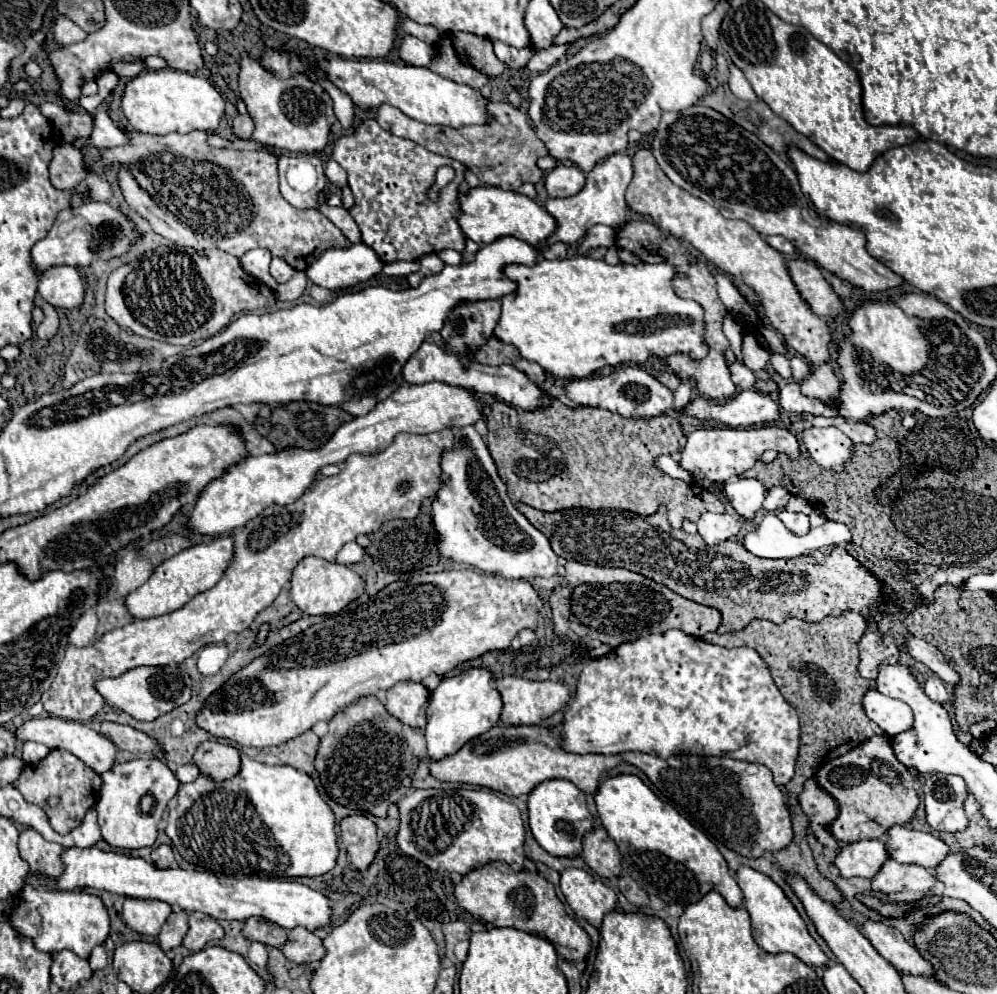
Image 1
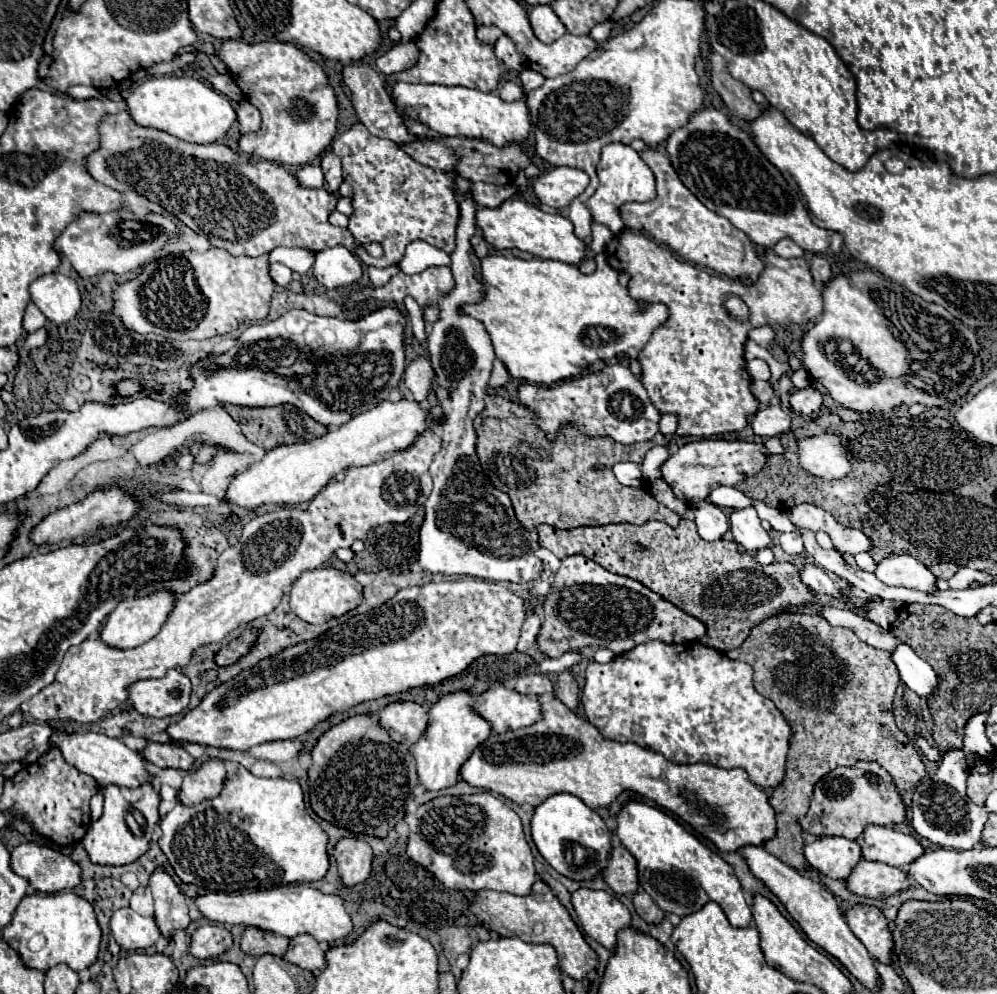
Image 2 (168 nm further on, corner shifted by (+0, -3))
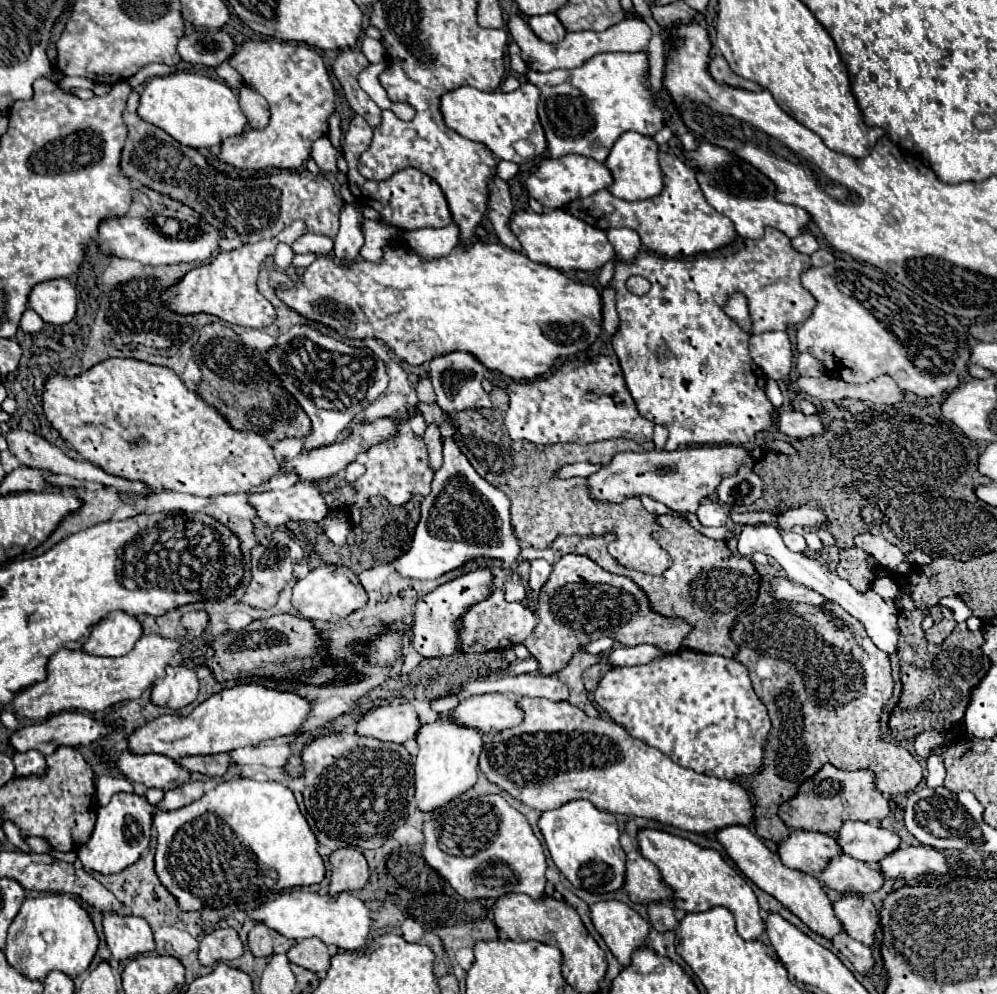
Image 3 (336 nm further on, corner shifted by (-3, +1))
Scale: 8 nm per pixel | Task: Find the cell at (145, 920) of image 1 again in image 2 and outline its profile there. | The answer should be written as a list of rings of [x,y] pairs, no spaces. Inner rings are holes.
[[[132,908],[116,910],[112,914],[110,928],[112,928],[112,936],[124,950],[150,948],[162,936],[156,918],[140,916]]]

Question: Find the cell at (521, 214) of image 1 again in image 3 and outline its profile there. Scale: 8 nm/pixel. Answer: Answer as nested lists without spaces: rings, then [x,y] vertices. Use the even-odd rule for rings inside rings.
[[[551,210],[543,214],[517,212],[511,218],[511,230],[519,238],[529,260],[551,268],[559,268],[561,272],[573,272],[573,270],[597,272],[615,254],[603,230],[597,230],[595,226],[571,216],[567,210]]]

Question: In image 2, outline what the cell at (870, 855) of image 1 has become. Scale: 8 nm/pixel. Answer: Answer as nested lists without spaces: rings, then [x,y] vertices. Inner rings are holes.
[[[822,836],[816,842],[806,844],[804,856],[814,870],[838,880],[844,880],[844,876],[848,876],[848,872],[852,872],[852,868],[864,860],[856,840],[834,836]]]

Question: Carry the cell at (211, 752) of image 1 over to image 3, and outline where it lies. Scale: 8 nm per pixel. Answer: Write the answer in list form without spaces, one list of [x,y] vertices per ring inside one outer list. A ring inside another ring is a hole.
[[[185,782],[183,786],[165,792],[161,802],[157,804],[157,808],[165,810],[165,812],[177,810],[177,808],[183,808],[183,806],[199,800],[201,796],[203,796],[203,782]]]

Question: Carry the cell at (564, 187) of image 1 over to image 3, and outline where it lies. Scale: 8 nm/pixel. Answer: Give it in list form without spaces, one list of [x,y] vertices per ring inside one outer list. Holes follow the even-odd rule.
[[[571,154],[571,156],[563,156],[563,158],[547,158],[541,162],[541,166],[527,178],[525,182],[525,190],[531,198],[535,198],[545,210],[557,210],[563,208],[567,202],[577,200],[577,198],[587,198],[599,190],[609,188],[613,176],[611,172],[605,168],[605,164],[579,156],[579,154]]]

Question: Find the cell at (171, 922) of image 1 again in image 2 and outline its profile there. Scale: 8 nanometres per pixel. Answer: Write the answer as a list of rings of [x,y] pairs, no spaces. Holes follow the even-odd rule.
[[[156,868],[150,876],[150,890],[156,906],[156,920],[160,932],[166,940],[172,938],[172,932],[186,930],[190,924],[188,916],[188,898],[182,894],[178,884],[164,868]]]

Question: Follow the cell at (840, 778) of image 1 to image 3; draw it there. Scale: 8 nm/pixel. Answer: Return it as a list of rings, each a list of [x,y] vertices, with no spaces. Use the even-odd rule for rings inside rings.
[[[825,764],[811,780],[805,780],[799,786],[799,792],[779,806],[779,818],[793,830],[813,830],[835,836],[843,822],[847,820],[883,820],[889,816],[889,802],[875,788],[875,776],[871,770],[847,772],[839,770],[833,764]]]

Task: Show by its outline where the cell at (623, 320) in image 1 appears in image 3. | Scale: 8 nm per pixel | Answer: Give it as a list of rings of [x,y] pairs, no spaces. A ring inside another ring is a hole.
[[[479,238],[475,242],[471,242],[469,246],[457,244],[449,256],[435,258],[435,260],[421,258],[415,250],[407,248],[405,244],[383,246],[383,260],[381,262],[355,260],[351,264],[339,264],[339,260],[335,260],[333,256],[317,256],[317,260],[309,268],[305,268],[303,274],[299,274],[299,280],[295,282],[295,286],[291,286],[291,288],[275,286],[275,294],[287,308],[297,312],[299,316],[315,322],[317,326],[325,326],[325,328],[335,330],[345,340],[365,340],[365,338],[381,340],[389,352],[393,352],[399,360],[403,360],[411,366],[421,366],[425,362],[431,362],[435,356],[445,356],[447,352],[459,350],[459,352],[467,352],[467,354],[475,356],[475,360],[479,360],[487,370],[497,370],[503,376],[509,376],[515,380],[533,380],[533,378],[549,372],[551,368],[555,368],[557,360],[569,358],[581,350],[587,350],[601,334],[601,318],[603,318],[601,316],[601,294],[597,292],[595,286],[587,286],[583,282],[571,280],[567,274],[563,274],[555,268],[531,262],[521,252],[515,252],[503,244],[497,244],[497,242],[481,242]]]

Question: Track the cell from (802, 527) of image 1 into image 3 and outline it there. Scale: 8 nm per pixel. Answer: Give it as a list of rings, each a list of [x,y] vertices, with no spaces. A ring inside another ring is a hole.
[[[785,532],[783,534],[783,542],[791,552],[807,552],[807,542],[803,538],[803,534],[795,534],[795,532]]]

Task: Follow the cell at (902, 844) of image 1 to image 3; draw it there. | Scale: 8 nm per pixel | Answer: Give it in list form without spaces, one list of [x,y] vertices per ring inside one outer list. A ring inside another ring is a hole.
[[[845,822],[837,832],[841,852],[867,864],[879,862],[883,856],[899,848],[899,836],[871,822]]]

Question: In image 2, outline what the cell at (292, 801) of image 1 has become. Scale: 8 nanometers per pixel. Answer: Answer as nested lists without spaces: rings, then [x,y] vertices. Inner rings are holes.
[[[238,766],[234,778],[224,782],[224,788],[216,798],[202,800],[198,806],[184,806],[182,802],[176,802],[174,810],[164,816],[160,828],[162,836],[158,844],[168,856],[174,872],[182,882],[204,886],[204,890],[238,892],[272,888],[282,882],[316,882],[324,878],[330,866],[326,852],[328,834],[308,814],[300,784],[286,778],[258,778],[244,766]]]

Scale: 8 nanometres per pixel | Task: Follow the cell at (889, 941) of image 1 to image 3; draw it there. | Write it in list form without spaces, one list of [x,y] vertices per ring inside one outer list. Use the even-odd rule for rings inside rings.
[[[847,894],[833,902],[833,912],[851,938],[863,942],[865,946],[873,944],[879,924],[879,912],[869,898],[863,898],[859,894]]]

